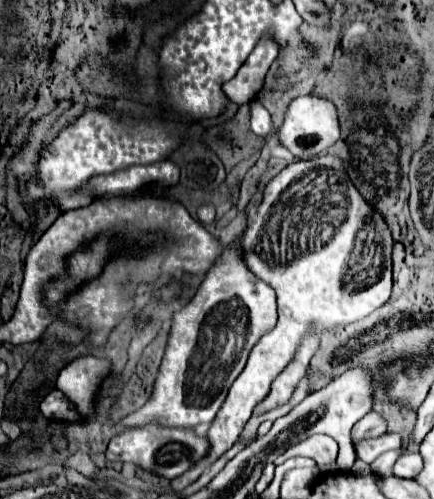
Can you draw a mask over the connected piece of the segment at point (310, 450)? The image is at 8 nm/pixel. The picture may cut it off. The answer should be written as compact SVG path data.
M311 435L307 441L301 441L295 447L291 447L285 453L285 459L293 457L293 455L305 455L305 457L311 457L319 467L323 467L323 465L335 463L337 451L339 451L339 447L337 447L337 441L333 437Z

